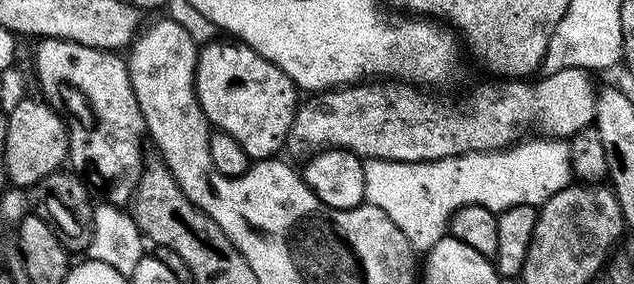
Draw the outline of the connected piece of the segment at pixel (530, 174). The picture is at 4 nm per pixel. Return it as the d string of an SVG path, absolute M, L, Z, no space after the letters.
M527 137L500 152L467 152L429 161L398 161L367 157L363 161L365 203L388 214L418 252L427 252L445 236L451 217L466 205L506 212L516 205L539 207L573 181L571 149L567 141L553 137Z

